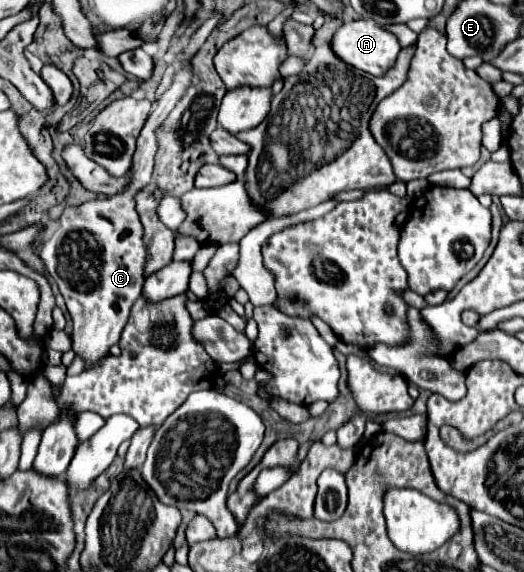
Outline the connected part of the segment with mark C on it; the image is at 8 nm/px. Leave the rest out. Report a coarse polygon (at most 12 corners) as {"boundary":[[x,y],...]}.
{"boundary":[[190,66],[148,116],[130,184],[66,208],[40,258],[92,368],[140,298],[146,248],[134,194],[150,184],[154,128]]}

